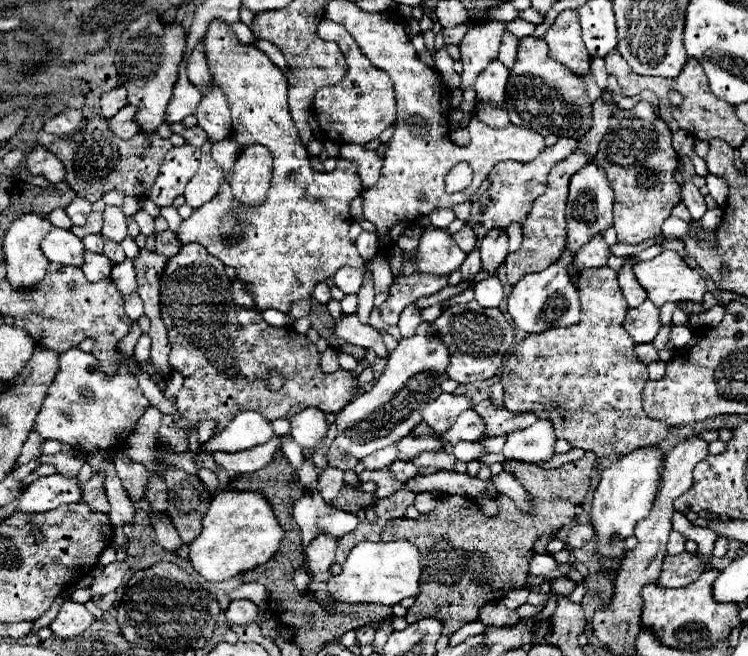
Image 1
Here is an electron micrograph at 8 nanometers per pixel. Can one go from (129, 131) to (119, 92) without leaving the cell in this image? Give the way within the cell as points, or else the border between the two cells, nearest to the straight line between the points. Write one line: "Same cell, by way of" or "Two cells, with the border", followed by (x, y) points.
Two cells, with the border (108, 119), (113, 118), (113, 116), (115, 116), (115, 114), (117, 114), (117, 112), (121, 110), (121, 108), (128, 106), (128, 104)

